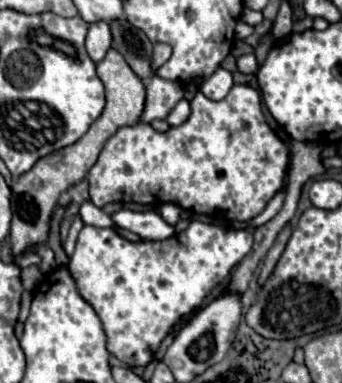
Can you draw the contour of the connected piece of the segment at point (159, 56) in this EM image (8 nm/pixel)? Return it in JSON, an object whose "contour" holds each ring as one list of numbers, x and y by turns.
{"contour":[[154,44,154,50,152,50,152,60,150,60,152,70,160,68,160,66,168,60,168,56,170,56,170,54,172,54,172,48,170,48,168,44]]}

